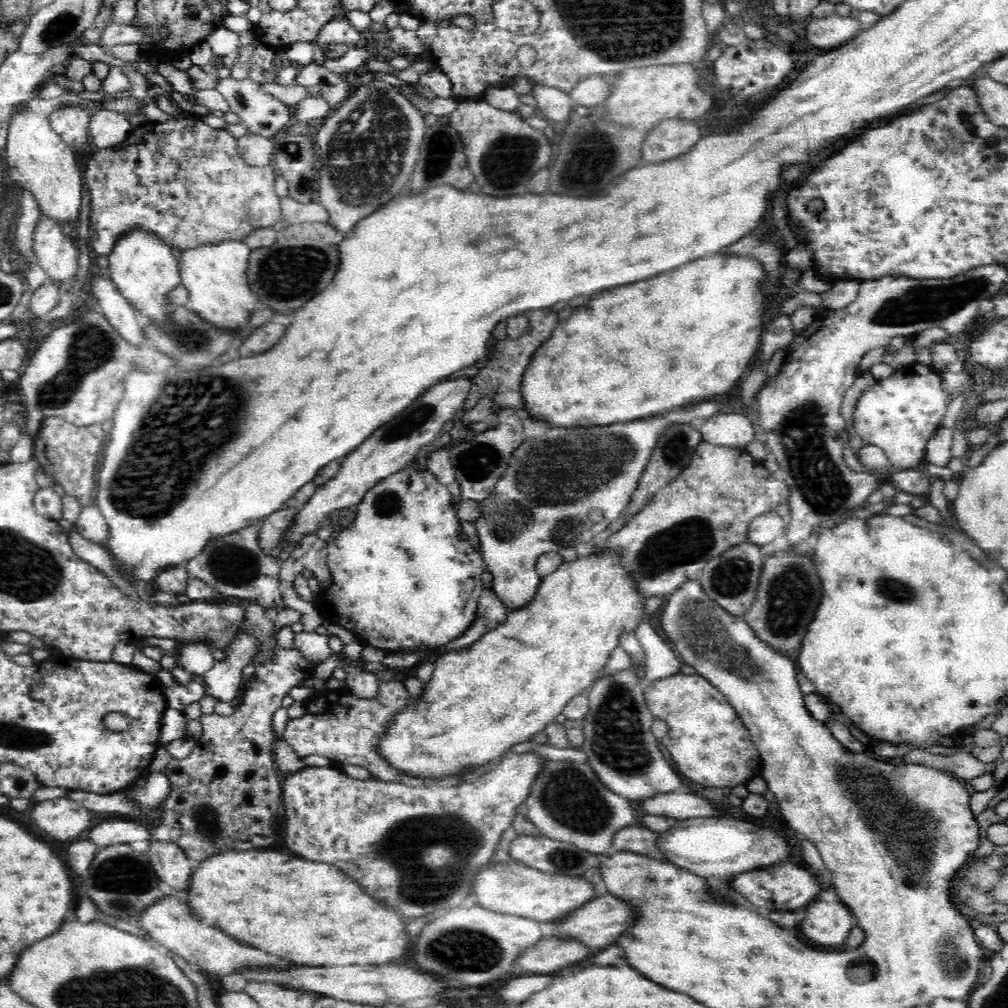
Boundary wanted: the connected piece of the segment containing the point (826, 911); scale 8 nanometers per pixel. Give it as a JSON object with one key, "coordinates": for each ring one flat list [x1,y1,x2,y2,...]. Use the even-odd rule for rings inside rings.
{"coordinates":[[819,898,800,914,802,936,820,948,842,948,850,929,856,924,852,909,838,899,825,902]]}

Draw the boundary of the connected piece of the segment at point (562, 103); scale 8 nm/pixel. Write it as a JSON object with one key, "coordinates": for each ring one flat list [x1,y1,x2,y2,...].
{"coordinates":[[534,84,532,94,536,100,536,106,544,114,544,118,551,122,564,122,570,120,574,114,569,93,550,86]]}

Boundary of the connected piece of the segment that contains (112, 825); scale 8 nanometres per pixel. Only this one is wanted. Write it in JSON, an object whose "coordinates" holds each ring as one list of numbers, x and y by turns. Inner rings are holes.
{"coordinates":[[112,820,112,822,98,824,96,828,91,827,84,837,94,841,99,847,151,840,150,832,146,827,122,820]]}

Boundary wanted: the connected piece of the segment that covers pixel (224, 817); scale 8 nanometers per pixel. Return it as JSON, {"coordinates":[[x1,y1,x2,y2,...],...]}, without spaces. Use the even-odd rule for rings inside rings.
{"coordinates":[[277,645,275,649,275,654,269,657,269,660,260,664,255,670,256,678,254,681,250,681,248,691,244,694,244,700,242,704,236,708,236,710,230,716,222,716,216,713,211,713,207,715,201,714,198,720,203,726,203,733,199,737,197,743,194,745,191,752,188,754,188,758,179,760,171,759,170,763,164,770,168,779,170,779,170,785,172,785,172,790,166,798,166,802,162,804,164,806,163,812,163,824,168,826,170,829,170,838,174,844,177,844,190,860,196,860,196,862,202,862,214,854,220,854,220,852,226,852,226,850,252,850,252,848,270,848,274,844,274,831,272,829,272,818,276,816,278,808,280,808,281,794,282,794,282,780,280,779,279,773,275,769,275,762,273,759,273,751,275,750,275,728,273,725,274,712,278,708,282,707,282,698,289,695,292,688,298,687,301,680,304,680,314,674,314,668,316,664,308,662,308,660,302,657,302,653,298,651,295,647,291,650,283,650]]}

